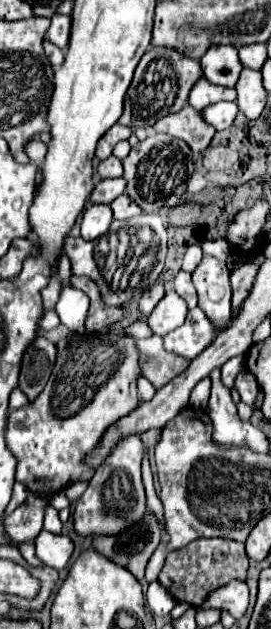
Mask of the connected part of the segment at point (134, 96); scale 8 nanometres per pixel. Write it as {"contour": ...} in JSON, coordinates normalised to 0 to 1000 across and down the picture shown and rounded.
{"contour":[[[554,75],[524,87],[524,94],[494,113],[494,126],[487,126],[465,157],[458,157],[458,180],[435,189],[435,196],[487,202],[487,205],[561,202],[583,189],[598,189],[598,183],[664,176],[686,167],[694,148],[738,122],[745,122],[745,110],[738,110],[731,97],[686,94],[679,87],[657,87],[657,81],[620,78],[620,75],[605,75],[605,78]]]}

